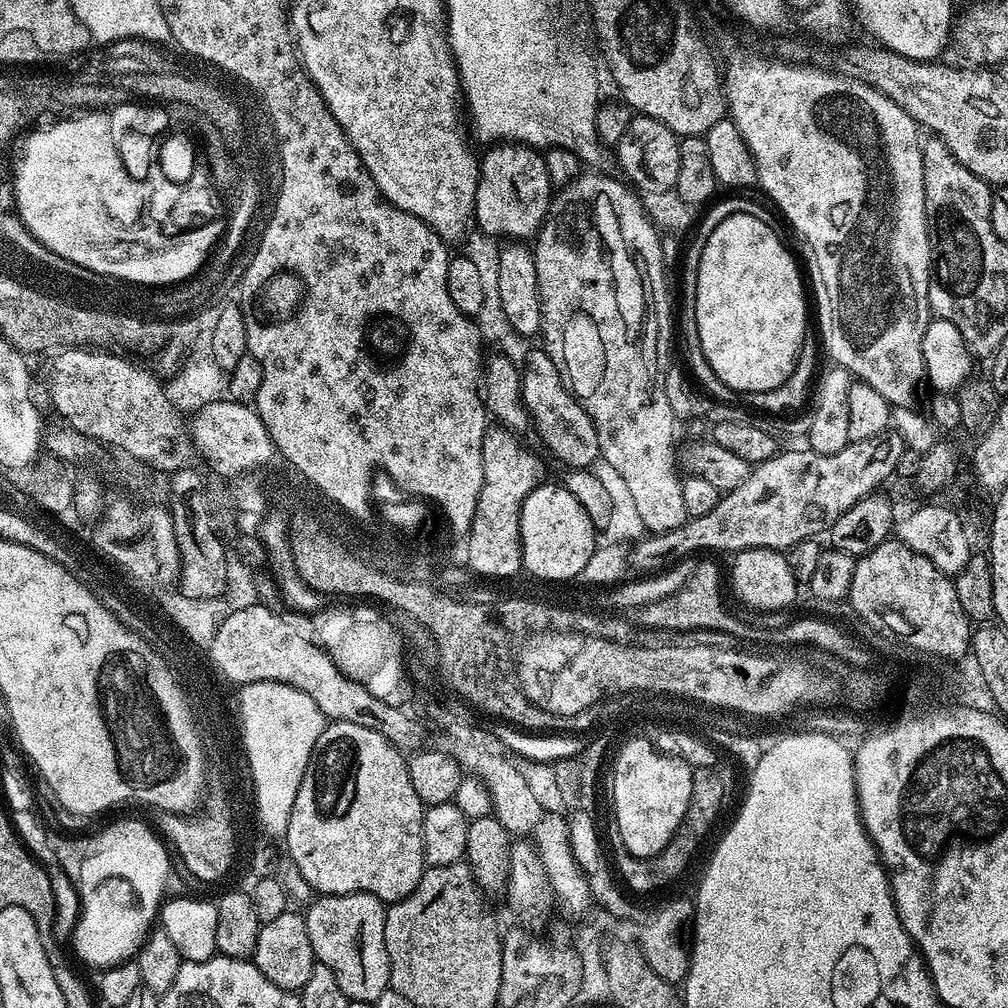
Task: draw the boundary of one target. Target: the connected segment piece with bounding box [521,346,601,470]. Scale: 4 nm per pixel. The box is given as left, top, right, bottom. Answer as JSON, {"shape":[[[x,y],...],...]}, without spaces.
{"shape":[[[536,346],[528,351],[524,360],[526,366],[524,365],[521,375],[521,401],[531,419],[533,416],[539,436],[553,454],[566,464],[565,467],[574,470],[587,469],[601,457],[593,420],[568,391],[560,376],[560,368],[554,364],[543,347]]]}

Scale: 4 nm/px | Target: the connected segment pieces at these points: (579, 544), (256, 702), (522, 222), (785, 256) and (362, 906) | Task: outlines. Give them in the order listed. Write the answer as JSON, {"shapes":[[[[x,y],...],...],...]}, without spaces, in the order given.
{"shapes":[[[[544,482],[528,495],[522,506],[520,541],[524,551],[522,568],[529,577],[539,581],[572,582],[579,577],[582,566],[590,562],[590,554],[594,554],[598,546],[598,528],[597,525],[590,522],[586,510],[582,510],[578,498],[574,498],[570,490],[566,490],[559,483],[547,484]]],[[[254,682],[244,687],[242,736],[244,753],[259,789],[261,816],[272,832],[288,829],[294,798],[304,772],[312,763],[312,751],[324,733],[326,717],[302,690],[278,682]]],[[[511,142],[501,143],[489,152],[492,153],[480,160],[474,224],[488,236],[535,237],[544,227],[548,218],[548,205],[552,203],[554,195],[552,179],[546,174],[543,155],[527,144]]],[[[736,213],[732,217],[726,218],[724,222],[715,227],[714,232],[706,241],[705,250],[702,251],[701,262],[697,270],[697,328],[698,337],[701,339],[702,353],[708,359],[708,365],[718,374],[718,378],[726,386],[730,386],[733,393],[751,392],[757,394],[774,390],[775,387],[782,386],[795,370],[796,359],[800,352],[801,344],[806,337],[804,327],[810,320],[810,304],[804,301],[804,284],[800,281],[800,268],[796,265],[794,257],[788,253],[786,245],[780,241],[780,236],[775,232],[776,228],[771,224],[751,217],[750,214]]],[[[347,892],[344,896],[321,895],[313,899],[303,913],[306,934],[310,934],[310,946],[314,946],[317,961],[325,964],[334,978],[338,978],[338,986],[342,986],[342,994],[346,994],[349,1000],[374,1002],[390,987],[390,958],[386,954],[384,933],[385,911],[385,901],[378,897],[371,896],[368,892]]]]}

